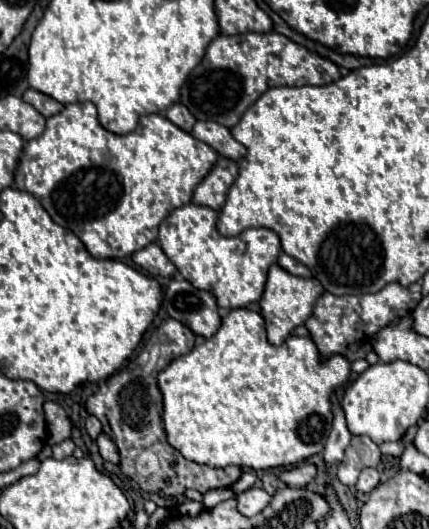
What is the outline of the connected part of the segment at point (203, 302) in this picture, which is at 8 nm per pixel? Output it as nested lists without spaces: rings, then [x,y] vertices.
[[[171,280],[163,294],[163,308],[173,320],[187,324],[195,336],[211,338],[221,324],[213,294],[195,290],[187,280]]]

